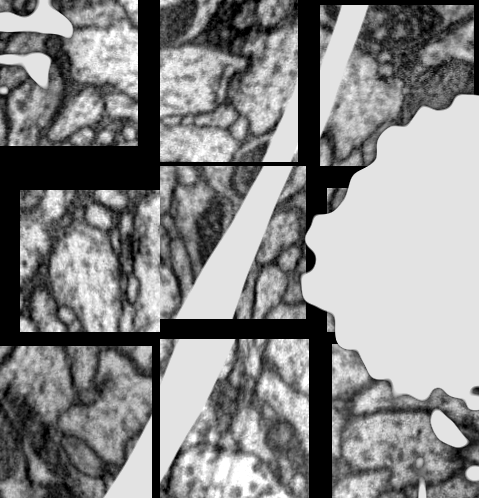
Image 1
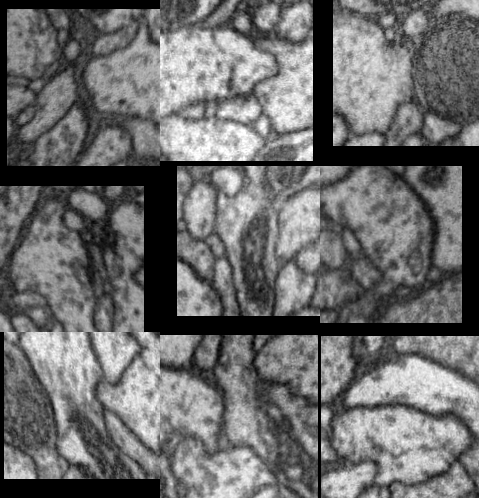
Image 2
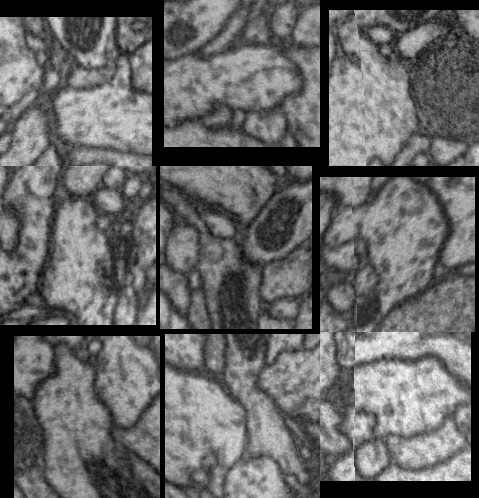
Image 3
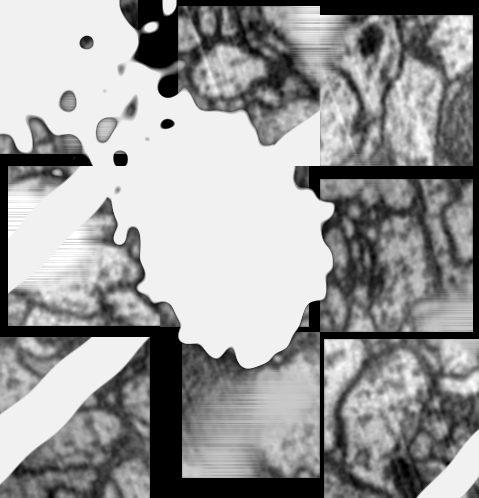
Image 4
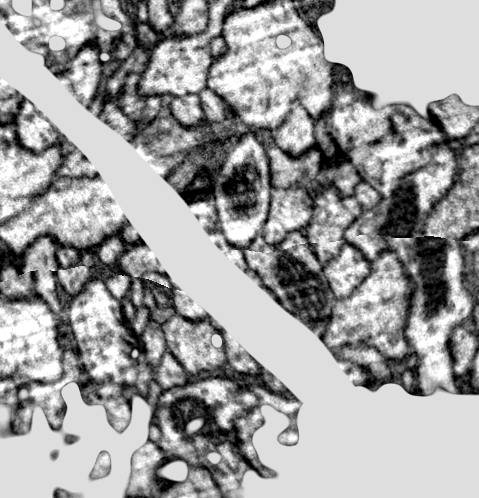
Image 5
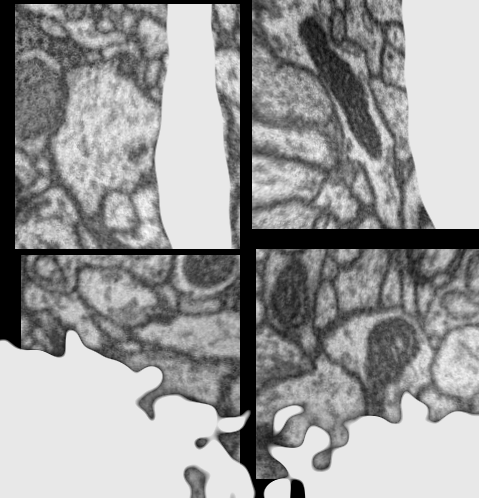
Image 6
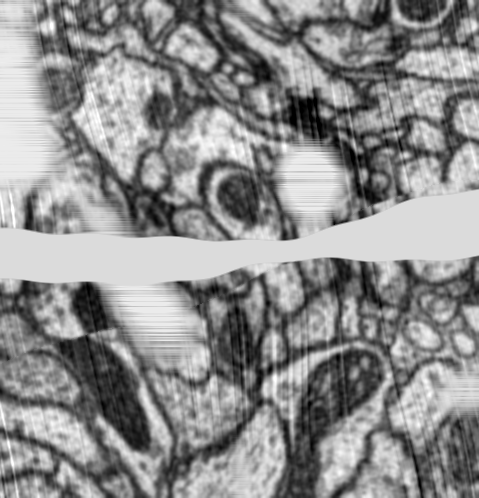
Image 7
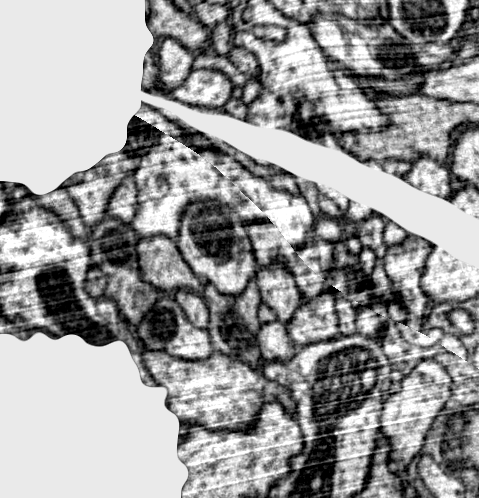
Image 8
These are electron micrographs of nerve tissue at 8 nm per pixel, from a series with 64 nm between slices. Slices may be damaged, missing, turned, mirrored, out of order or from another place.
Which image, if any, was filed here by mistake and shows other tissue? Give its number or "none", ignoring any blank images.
none

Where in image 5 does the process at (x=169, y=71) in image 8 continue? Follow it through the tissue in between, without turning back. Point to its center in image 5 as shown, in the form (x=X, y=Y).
(x=193, y=17)

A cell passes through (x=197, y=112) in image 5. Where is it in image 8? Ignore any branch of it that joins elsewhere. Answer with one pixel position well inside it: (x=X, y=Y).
(x=234, y=107)

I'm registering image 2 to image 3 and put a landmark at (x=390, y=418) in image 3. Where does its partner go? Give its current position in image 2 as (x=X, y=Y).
(x=400, y=465)

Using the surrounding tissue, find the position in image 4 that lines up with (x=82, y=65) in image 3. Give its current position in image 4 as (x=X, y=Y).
(x=48, y=352)

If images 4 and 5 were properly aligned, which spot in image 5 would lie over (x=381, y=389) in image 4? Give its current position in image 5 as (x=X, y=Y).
(x=376, y=120)

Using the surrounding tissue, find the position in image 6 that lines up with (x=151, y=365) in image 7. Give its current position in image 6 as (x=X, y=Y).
(x=376, y=80)

